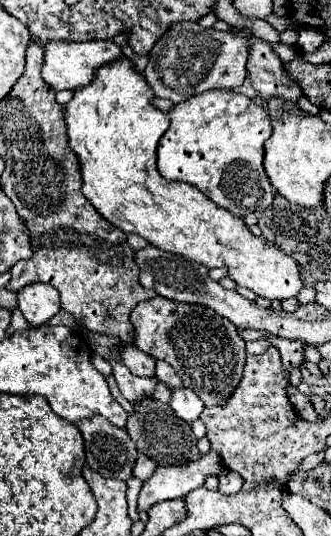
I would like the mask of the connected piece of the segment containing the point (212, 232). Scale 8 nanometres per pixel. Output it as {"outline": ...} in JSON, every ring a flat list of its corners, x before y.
{"outline":[[127,58,103,66,101,70,97,70,97,76,91,84,75,90,73,100,65,106,65,122,69,148,77,154,81,162,83,196,95,206,95,210,107,222,111,222,125,234,137,234,165,252,179,254,187,260,195,260,207,268,227,268,227,276,237,286,249,288,261,298,285,300,297,296,303,288,303,280,299,276,299,266,293,258,289,258,283,250,269,246,263,236,251,234,243,218,237,218,225,208,219,208,195,186,189,186,185,182,167,182,159,174,155,152,159,138,169,128,169,118,165,112,151,106,153,98,153,90,145,82,143,74,137,74]]}

